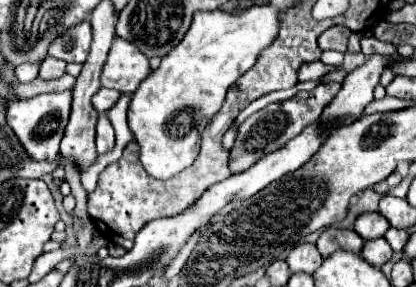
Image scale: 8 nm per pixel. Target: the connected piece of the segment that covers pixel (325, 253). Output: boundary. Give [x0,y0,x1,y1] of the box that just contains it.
[316,227,364,259]

